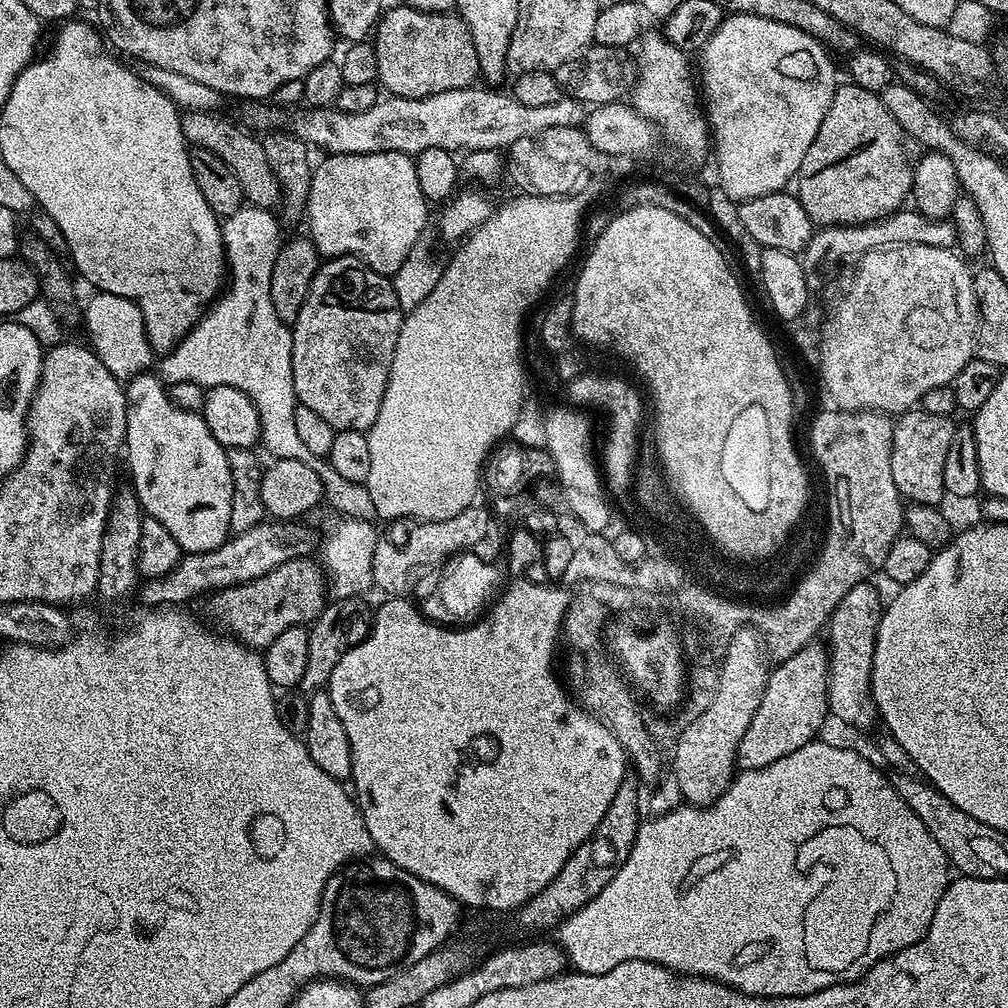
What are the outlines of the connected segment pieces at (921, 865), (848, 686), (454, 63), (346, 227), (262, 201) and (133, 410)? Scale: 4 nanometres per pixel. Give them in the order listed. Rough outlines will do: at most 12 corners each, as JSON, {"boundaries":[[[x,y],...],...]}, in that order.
{"boundaries":[[[813,742],[645,819],[558,925],[751,996],[923,938],[950,865]],[[865,582],[826,625],[828,710],[877,723],[874,646],[885,605]],[[397,6],[374,29],[379,87],[426,98],[473,87],[459,15]],[[405,152],[328,154],[307,235],[393,277],[430,201]],[[184,112],[192,148],[218,154],[253,208],[282,189],[263,139],[216,112]],[[159,375],[127,381],[140,507],[181,553],[230,535],[228,453]]]}

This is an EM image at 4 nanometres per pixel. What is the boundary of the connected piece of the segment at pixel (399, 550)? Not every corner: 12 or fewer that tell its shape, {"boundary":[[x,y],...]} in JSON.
{"boundary":[[462,510],[445,520],[401,518],[374,546],[372,582],[404,598],[412,571],[476,546]]}

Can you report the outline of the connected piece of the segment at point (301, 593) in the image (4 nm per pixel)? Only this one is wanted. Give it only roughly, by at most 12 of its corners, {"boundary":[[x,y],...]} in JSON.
{"boundary":[[315,559],[221,588],[212,612],[231,635],[265,650],[326,605]]}

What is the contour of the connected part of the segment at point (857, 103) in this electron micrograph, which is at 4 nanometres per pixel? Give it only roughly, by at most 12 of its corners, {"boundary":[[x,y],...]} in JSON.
{"boundary":[[844,82],[794,181],[813,225],[905,207],[918,148]]}

